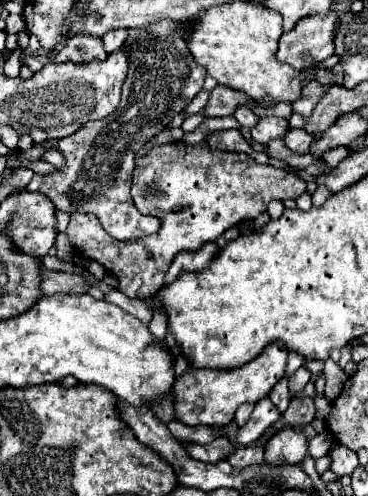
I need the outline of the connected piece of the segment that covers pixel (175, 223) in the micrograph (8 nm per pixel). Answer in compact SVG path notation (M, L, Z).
M204 140L200 144L186 144L184 141L172 142L166 146L156 146L148 154L144 154L136 160L136 168L134 168L134 176L132 176L132 202L142 214L156 216L156 218L160 218L162 224L156 234L134 242L136 244L134 254L126 254L124 246L128 246L128 244L116 242L112 236L108 236L94 214L74 212L70 216L66 234L70 238L70 244L82 256L100 262L107 272L118 279L120 292L124 292L128 298L150 298L150 296L156 296L156 292L164 286L164 274L178 252L200 250L204 244L214 242L218 236L222 236L228 228L238 226L244 220L254 220L258 214L262 214L266 210L270 200L286 200L286 198L296 200L304 192L306 192L304 180L300 180L292 172L278 170L270 164L256 164L248 154L216 150L208 144L208 140Z

